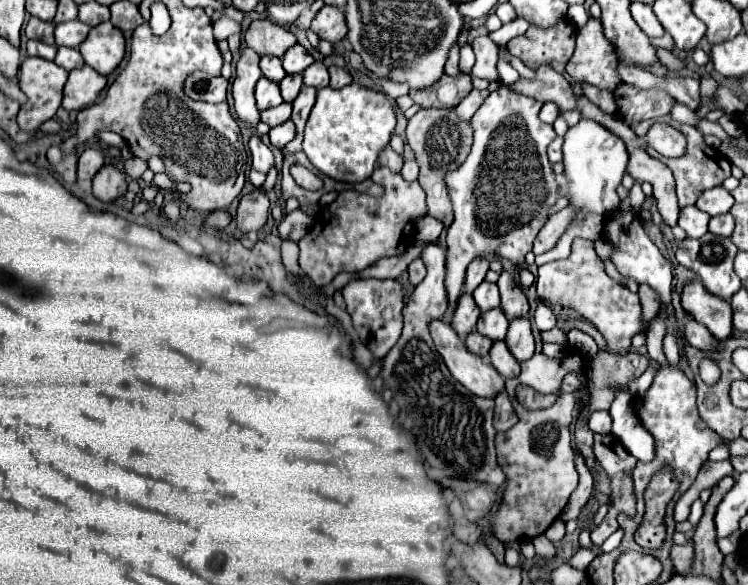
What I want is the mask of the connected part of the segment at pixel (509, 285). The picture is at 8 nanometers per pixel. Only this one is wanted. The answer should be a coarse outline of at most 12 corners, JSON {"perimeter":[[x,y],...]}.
{"perimeter":[[514,273],[498,279],[508,321],[528,315],[528,299]]}

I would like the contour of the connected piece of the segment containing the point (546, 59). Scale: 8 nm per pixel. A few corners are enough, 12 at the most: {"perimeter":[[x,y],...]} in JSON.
{"perimeter":[[530,25],[508,51],[530,69],[550,65],[564,75],[576,27]]}

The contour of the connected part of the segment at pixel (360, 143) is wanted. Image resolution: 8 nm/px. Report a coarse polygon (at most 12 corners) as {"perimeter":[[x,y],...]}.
{"perimeter":[[324,87],[304,131],[310,163],[364,181],[396,127],[392,101]]}

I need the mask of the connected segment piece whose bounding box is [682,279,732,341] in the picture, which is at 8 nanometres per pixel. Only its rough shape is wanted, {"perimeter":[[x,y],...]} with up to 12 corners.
{"perimeter":[[700,279],[682,291],[682,307],[724,341],[732,307],[708,293]]}

